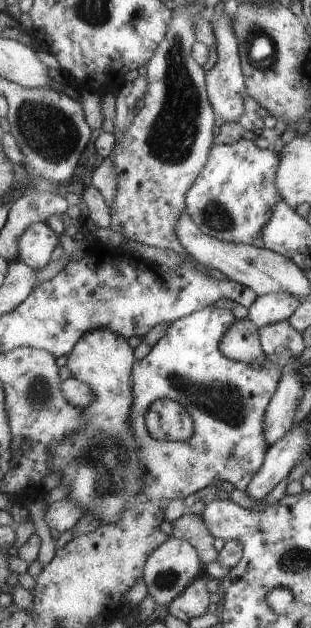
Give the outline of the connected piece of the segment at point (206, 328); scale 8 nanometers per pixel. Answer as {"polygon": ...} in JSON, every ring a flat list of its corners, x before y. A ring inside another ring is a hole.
{"polygon":[[213,306,205,307,200,311,195,311,186,317,177,319,171,323,168,333,157,343,153,345,152,351,147,355,146,358,137,361,133,367,133,390,134,390,134,403,130,414,130,427,137,443,137,454,141,461,143,471,145,474,143,477,144,487,141,489,141,493,145,496,145,500,158,501,158,499,186,499,188,495,194,495,198,491,202,491,204,487,210,487,210,485,216,485,219,488,236,488,243,492,248,491,249,483,257,477,257,473,261,470,262,464,265,462,266,454,269,451,269,443,265,436,265,413,273,401,274,394,277,393,281,377,283,376,283,368,280,367,276,362,270,363,270,367,267,369,266,365,262,365,258,360,253,362,247,362,246,360,235,360,222,353,220,342,222,337,226,335,226,332,230,329,230,326,238,318,234,316,232,311,226,308,218,308],[158,398,172,398,179,404,182,404,193,417,195,423,195,430,190,439,179,441,179,442,163,442,153,438,153,435,148,431,146,412,149,407]]}

